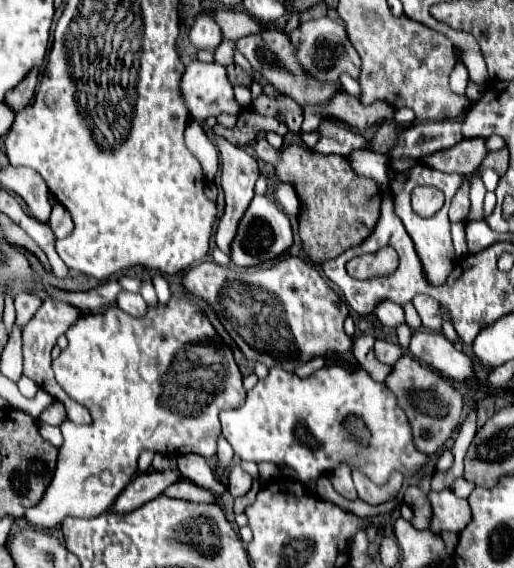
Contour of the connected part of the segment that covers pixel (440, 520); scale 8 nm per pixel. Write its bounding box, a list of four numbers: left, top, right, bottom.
[428,489,472,535]

